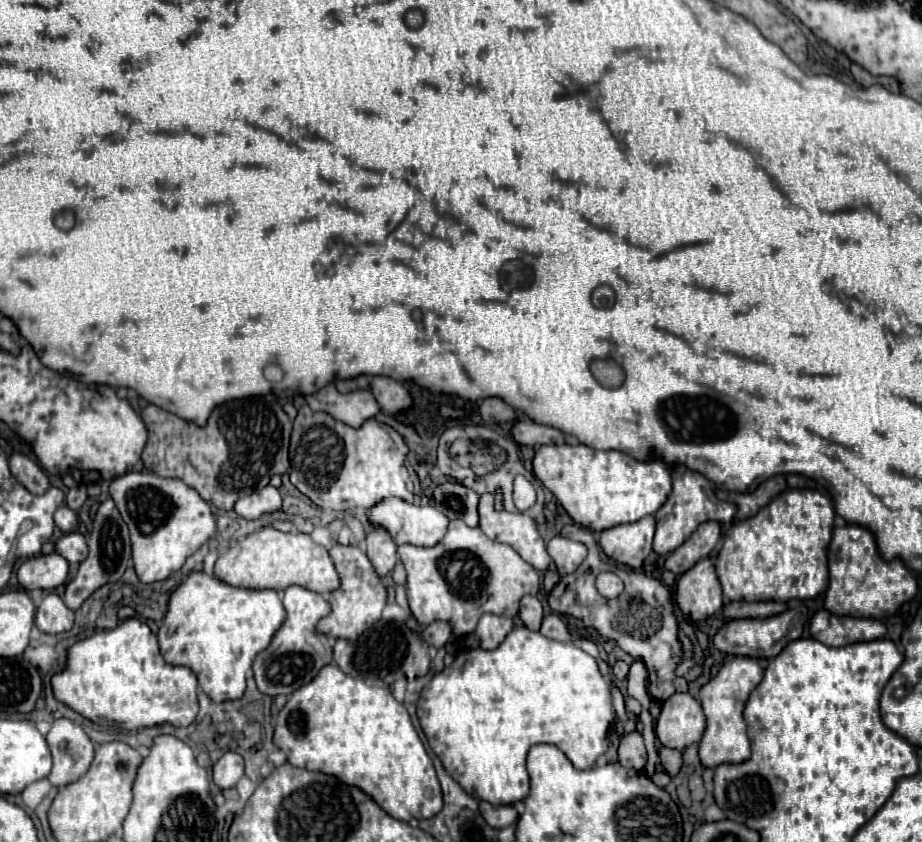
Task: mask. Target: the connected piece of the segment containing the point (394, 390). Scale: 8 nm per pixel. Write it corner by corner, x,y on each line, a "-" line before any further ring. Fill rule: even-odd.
375,376
371,378
371,384
369,384
375,400
379,402
379,406
385,410
385,412
399,412
403,408
407,408
411,404
411,396
409,396
409,390
399,384
397,380
393,378
387,378
387,376

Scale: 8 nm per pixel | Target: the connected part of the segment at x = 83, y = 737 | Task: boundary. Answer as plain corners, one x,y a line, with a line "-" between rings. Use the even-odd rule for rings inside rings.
67,718
55,720
47,744
53,754
53,768
47,778
53,786
67,786
87,772
93,760
93,740
79,724

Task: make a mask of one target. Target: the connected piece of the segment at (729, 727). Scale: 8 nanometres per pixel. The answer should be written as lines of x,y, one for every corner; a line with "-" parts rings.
733,658
725,662
719,674
701,688
699,700
707,716
707,728
699,742
699,758
703,766
715,768
725,762
737,764
737,762
745,762
751,756
749,738
743,722
743,708
751,690
761,682
761,678
763,678
763,668
755,658

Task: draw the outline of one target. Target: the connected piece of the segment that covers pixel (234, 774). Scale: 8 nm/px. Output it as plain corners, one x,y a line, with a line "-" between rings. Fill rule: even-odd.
225,752
215,764
213,764
213,782
225,790
233,788
239,778
243,776
243,758
233,752

